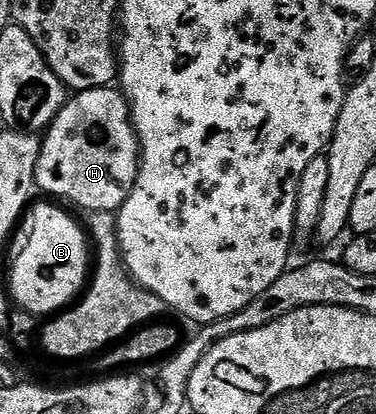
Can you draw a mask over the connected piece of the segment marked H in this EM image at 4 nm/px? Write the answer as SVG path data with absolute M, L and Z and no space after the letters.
M115 87L105 89L81 89L74 95L68 96L66 103L61 107L61 111L53 119L53 123L48 125L45 130L45 136L42 138L39 147L35 184L40 190L44 189L45 192L52 193L55 197L64 197L65 200L72 201L75 205L80 205L83 211L115 213L125 203L125 199L129 199L129 195L133 191L135 180L139 174L139 159L139 138L135 135L135 126L131 119L131 106L128 105L127 98Z

